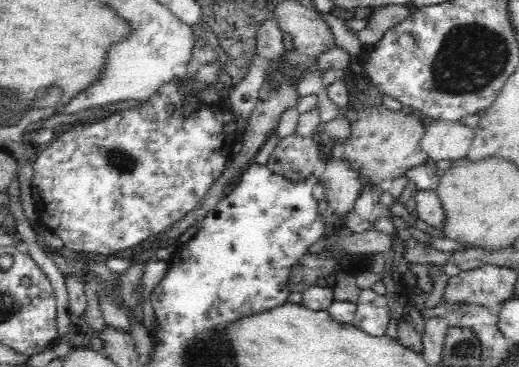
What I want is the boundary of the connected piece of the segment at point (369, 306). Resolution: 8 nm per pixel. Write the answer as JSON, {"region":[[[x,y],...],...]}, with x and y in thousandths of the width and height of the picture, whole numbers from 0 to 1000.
{"region":[[[694,787],[684,864],[676,880],[713,916],[740,916],[748,872],[744,809],[728,804],[717,787]]]}

